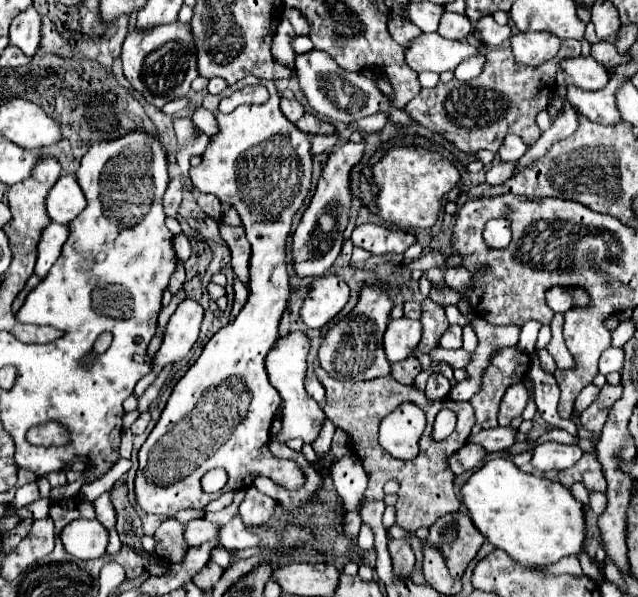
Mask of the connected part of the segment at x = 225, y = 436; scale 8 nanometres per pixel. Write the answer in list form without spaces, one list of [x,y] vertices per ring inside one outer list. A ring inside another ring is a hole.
[[[244,77],[242,81],[226,87],[218,95],[206,95],[202,101],[202,107],[214,113],[220,133],[214,137],[202,155],[202,163],[198,167],[190,169],[192,183],[198,187],[200,193],[212,193],[222,203],[230,203],[242,219],[242,225],[246,229],[246,237],[252,245],[252,257],[250,257],[250,283],[248,291],[250,297],[238,317],[222,327],[204,347],[198,361],[186,371],[186,375],[176,383],[156,427],[148,435],[146,443],[138,451],[140,467],[136,471],[134,479],[134,493],[136,503],[144,513],[154,515],[166,515],[174,517],[180,509],[204,509],[212,499],[218,499],[226,491],[240,491],[252,485],[252,481],[260,475],[270,477],[280,487],[286,487],[288,491],[296,491],[304,483],[304,471],[294,463],[294,459],[278,459],[270,453],[268,441],[270,441],[270,425],[282,405],[282,399],[278,391],[270,385],[266,369],[264,369],[264,357],[272,349],[276,337],[278,337],[278,321],[286,309],[288,301],[288,269],[286,269],[286,257],[284,257],[284,243],[290,233],[292,219],[296,211],[300,209],[304,197],[310,189],[310,173],[312,173],[312,153],[310,153],[310,141],[308,135],[298,131],[294,123],[290,123],[282,111],[280,111],[280,95],[272,81],[258,79],[258,77]],[[244,85],[264,85],[270,93],[270,99],[262,105],[242,105],[230,115],[222,115],[218,111],[218,103],[222,97],[232,95],[234,91],[242,89]],[[210,469],[224,469],[228,473],[228,483],[218,493],[206,493],[202,489],[202,477]]]

